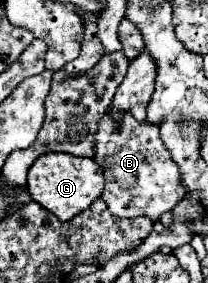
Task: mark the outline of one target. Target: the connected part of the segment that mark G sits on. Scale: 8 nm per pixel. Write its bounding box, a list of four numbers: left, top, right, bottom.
[27,153,105,221]

